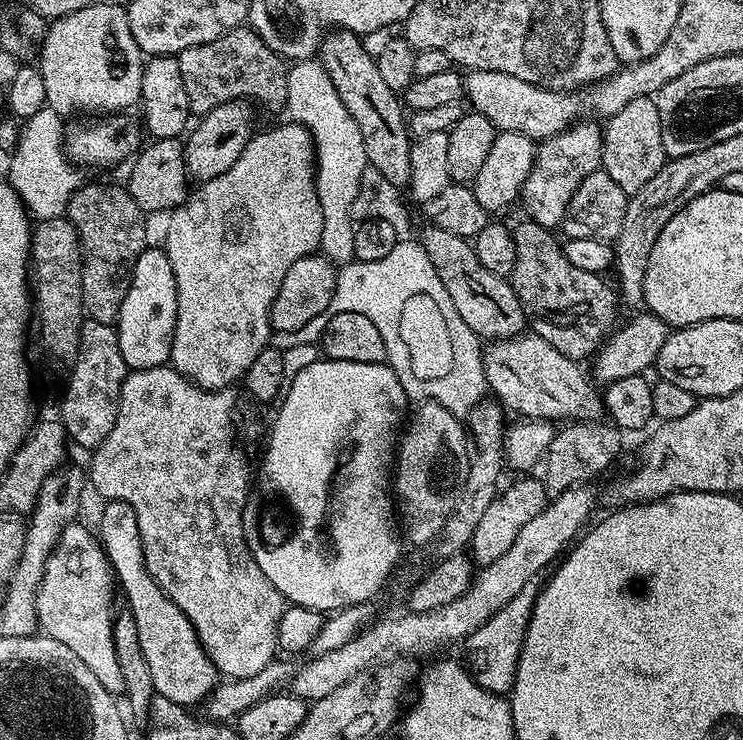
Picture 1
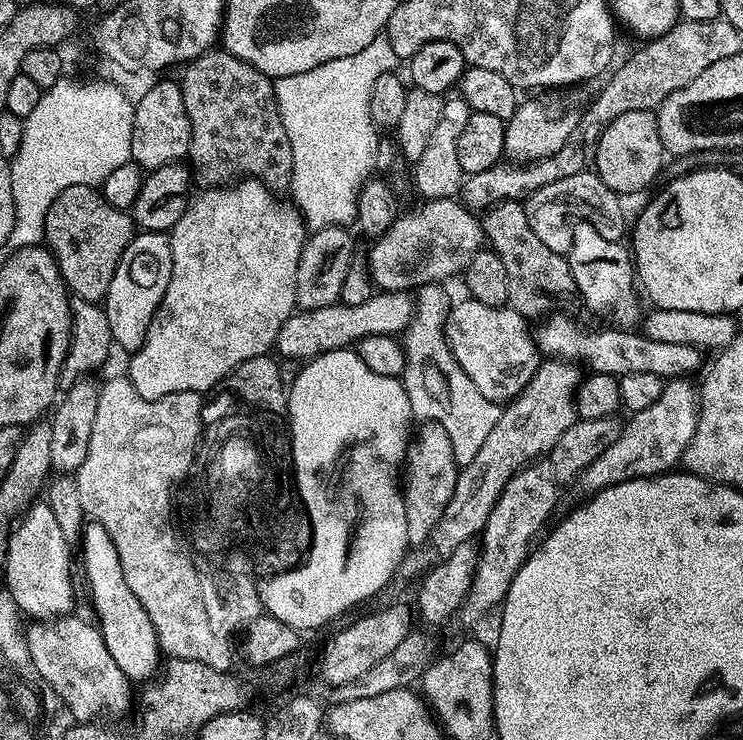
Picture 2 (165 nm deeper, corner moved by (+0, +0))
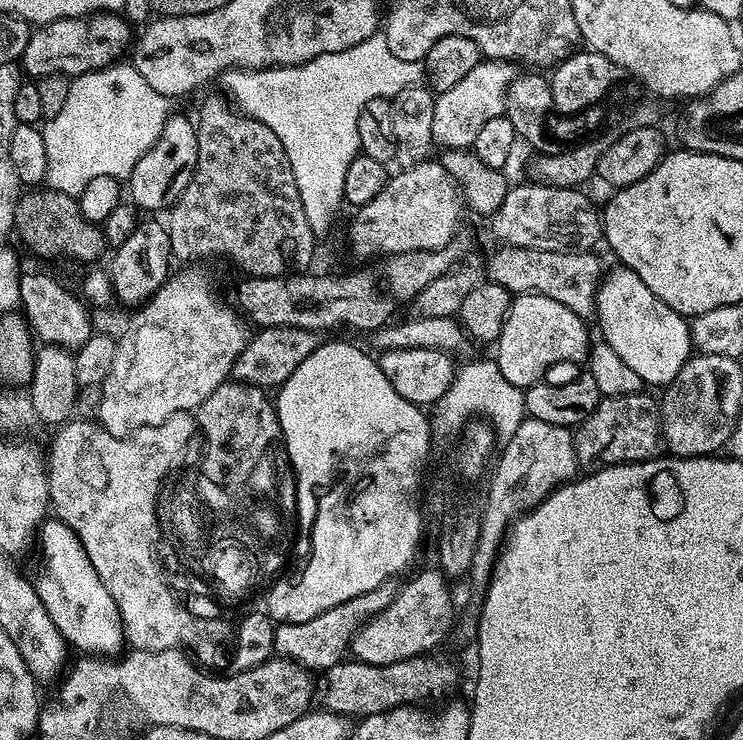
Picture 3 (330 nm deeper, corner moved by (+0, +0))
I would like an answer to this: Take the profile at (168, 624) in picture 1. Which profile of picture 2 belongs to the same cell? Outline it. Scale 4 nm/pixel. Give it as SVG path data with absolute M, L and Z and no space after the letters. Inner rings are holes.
M95 522L85 523L78 556L84 559L84 576L88 579L88 592L92 595L92 608L96 611L94 620L106 642L106 650L110 650L110 658L114 658L118 670L122 670L129 680L151 681L162 664L154 622L150 622L150 614L146 614L142 602L138 602L130 586L126 586L126 578L118 562L118 550L114 550L114 542L110 534L106 534L106 526Z

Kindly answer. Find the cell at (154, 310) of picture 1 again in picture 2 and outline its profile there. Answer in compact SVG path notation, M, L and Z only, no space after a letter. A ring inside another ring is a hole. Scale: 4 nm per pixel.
M137 231L118 262L118 270L114 270L114 278L110 282L110 290L102 302L102 307L106 314L106 322L110 322L112 342L117 349L125 348L125 353L131 354L137 352L146 342L146 330L150 330L150 322L166 294L166 286L170 286L171 273L172 242L169 233Z

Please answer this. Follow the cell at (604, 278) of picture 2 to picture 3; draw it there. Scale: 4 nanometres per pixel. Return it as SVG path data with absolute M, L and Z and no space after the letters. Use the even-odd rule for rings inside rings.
M623 266L615 267L607 269L596 295L594 316L595 319L600 319L600 332L604 335L601 336L603 343L608 344L610 350L614 350L614 354L618 354L618 358L622 358L626 366L630 366L630 370L635 370L645 385L667 386L678 378L678 374L694 355L689 321L679 316L670 306L666 306L666 302L662 302L662 298L658 298L658 294L654 294L654 290L650 290L650 286L646 286L646 282L642 282L642 278L634 274L634 270Z

